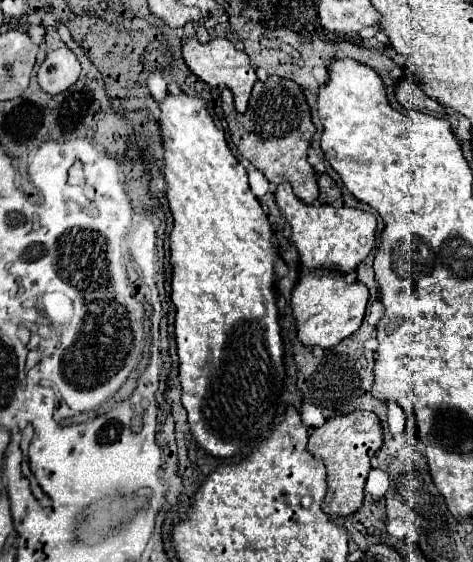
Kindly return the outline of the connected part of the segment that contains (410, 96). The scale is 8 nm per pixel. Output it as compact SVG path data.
M405 78L395 86L395 96L397 96L397 102L407 110L425 112L425 114L441 114L443 112L443 106L437 104L435 100L431 100L423 92L421 84L417 84L411 78Z

